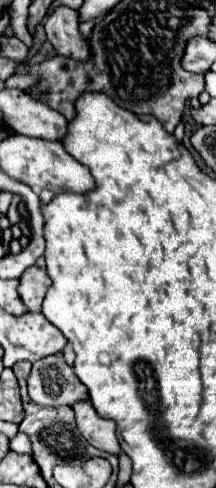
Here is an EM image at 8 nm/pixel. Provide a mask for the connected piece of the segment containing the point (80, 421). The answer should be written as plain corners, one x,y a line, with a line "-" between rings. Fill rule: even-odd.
79,401
77,405
73,405
73,411
77,417
77,429
87,443
91,443
93,447
105,453
113,453
113,455
121,453
121,447
115,435
115,421
99,417
91,401

